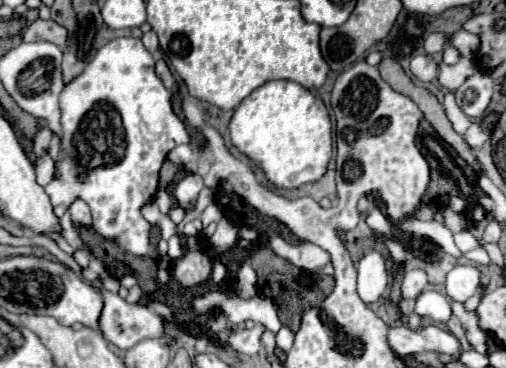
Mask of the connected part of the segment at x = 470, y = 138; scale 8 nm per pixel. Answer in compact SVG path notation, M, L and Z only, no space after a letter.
M473 122L473 126L467 130L467 134L465 134L465 140L469 142L469 146L475 150L475 148L479 148L485 140L489 138L489 132L479 124L479 122Z

